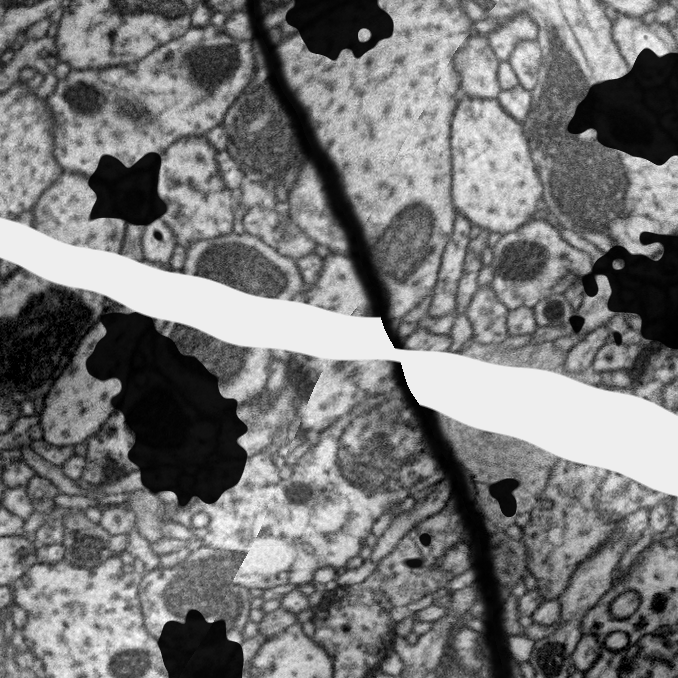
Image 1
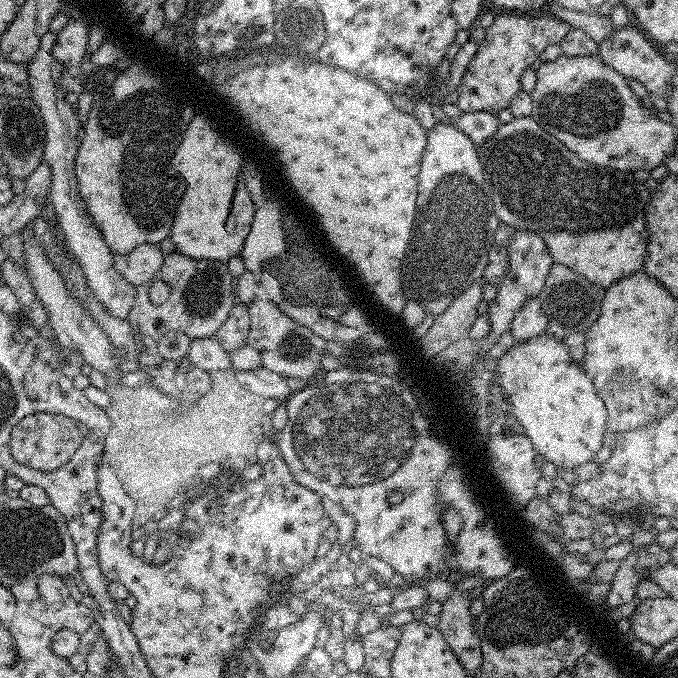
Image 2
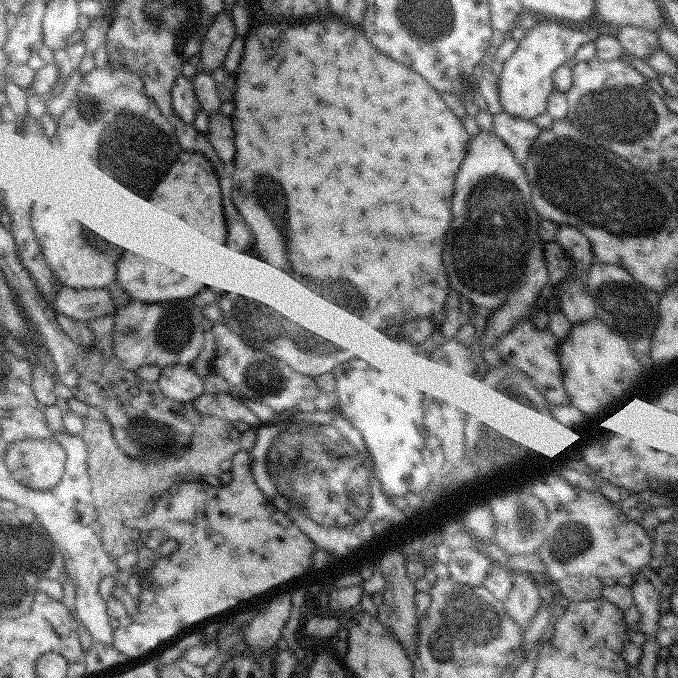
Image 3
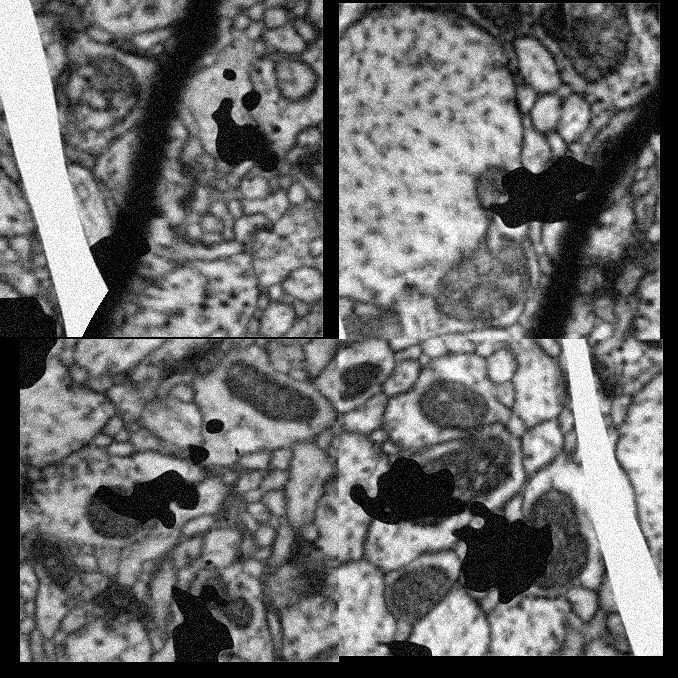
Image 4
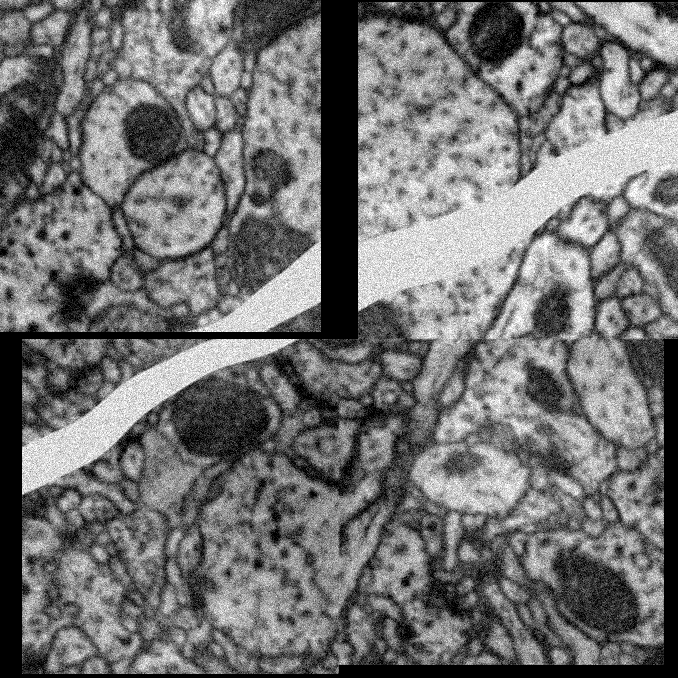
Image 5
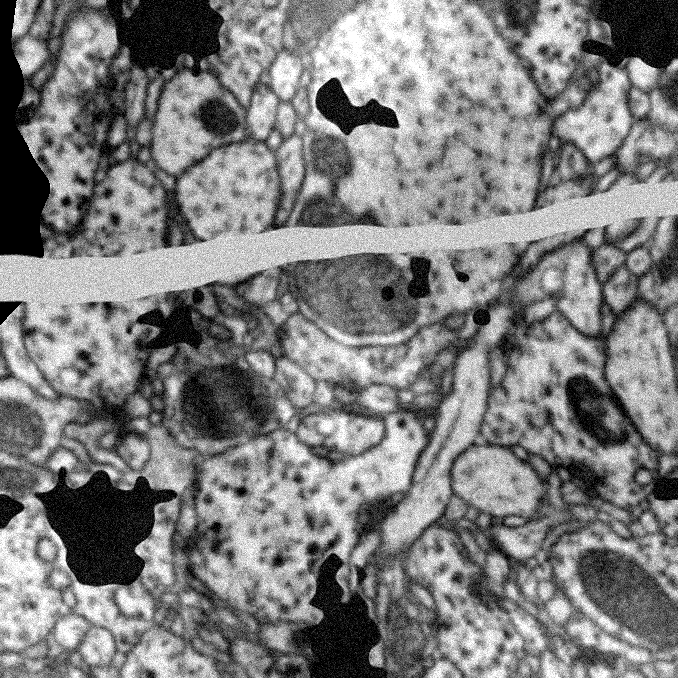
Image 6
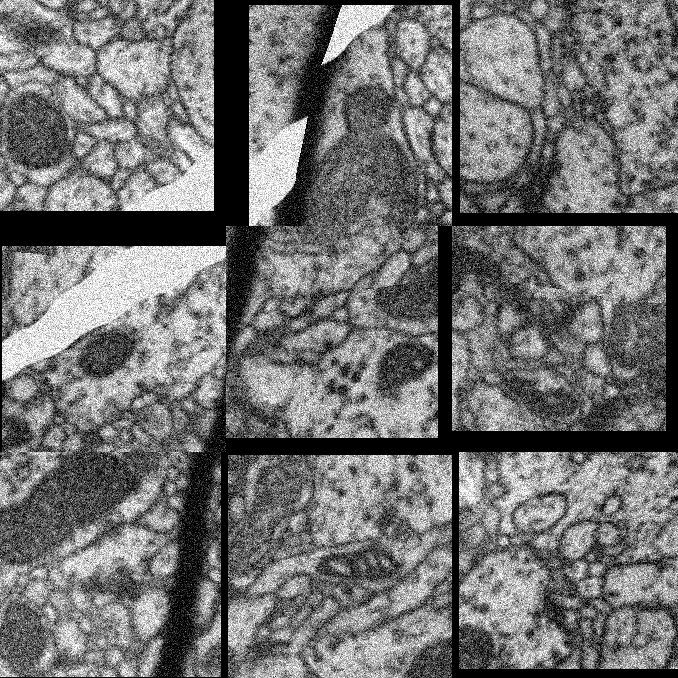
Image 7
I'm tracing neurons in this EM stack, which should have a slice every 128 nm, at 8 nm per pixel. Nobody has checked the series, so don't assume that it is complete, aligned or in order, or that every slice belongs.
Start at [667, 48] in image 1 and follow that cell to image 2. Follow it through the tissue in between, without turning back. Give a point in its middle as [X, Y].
[71, 41]

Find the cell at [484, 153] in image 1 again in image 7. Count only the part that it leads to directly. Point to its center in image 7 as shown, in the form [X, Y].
[477, 136]

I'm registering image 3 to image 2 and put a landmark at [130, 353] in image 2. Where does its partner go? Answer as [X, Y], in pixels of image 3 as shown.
[101, 384]

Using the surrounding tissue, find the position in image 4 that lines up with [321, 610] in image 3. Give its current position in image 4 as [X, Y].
[25, 278]

